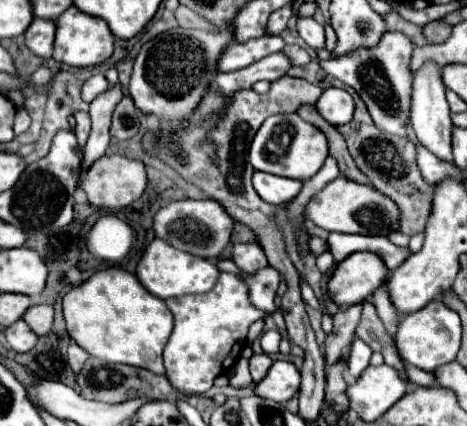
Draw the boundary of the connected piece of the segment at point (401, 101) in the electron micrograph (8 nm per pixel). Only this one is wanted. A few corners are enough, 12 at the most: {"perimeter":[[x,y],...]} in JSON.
{"perimeter":[[387,32],[329,62],[377,128],[407,138],[413,46]]}

